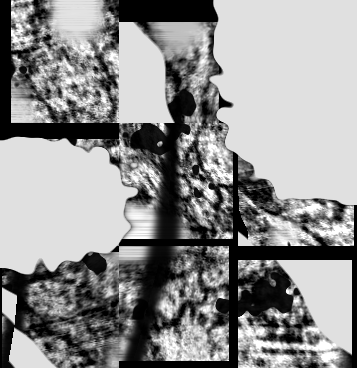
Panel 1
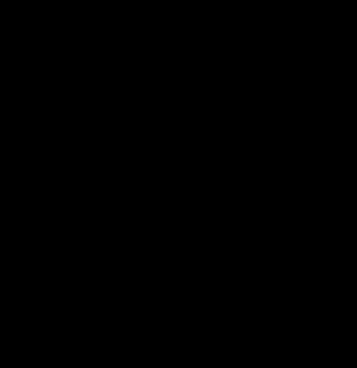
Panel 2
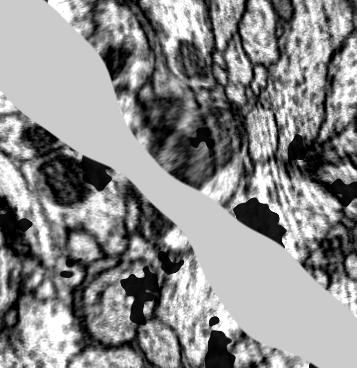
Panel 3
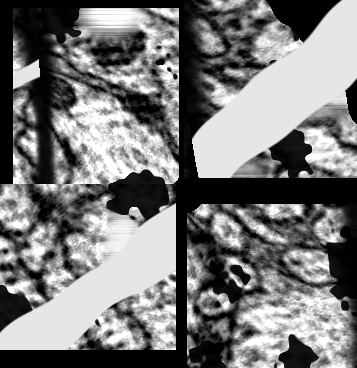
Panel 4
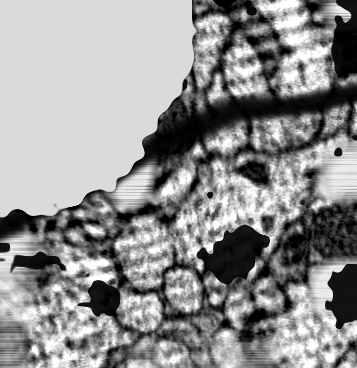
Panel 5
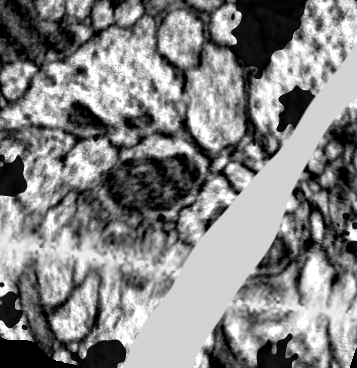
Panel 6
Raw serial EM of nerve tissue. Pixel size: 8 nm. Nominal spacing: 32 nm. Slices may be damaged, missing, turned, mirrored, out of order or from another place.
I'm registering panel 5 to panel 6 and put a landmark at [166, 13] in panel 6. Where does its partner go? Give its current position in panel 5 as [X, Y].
[201, 311]

